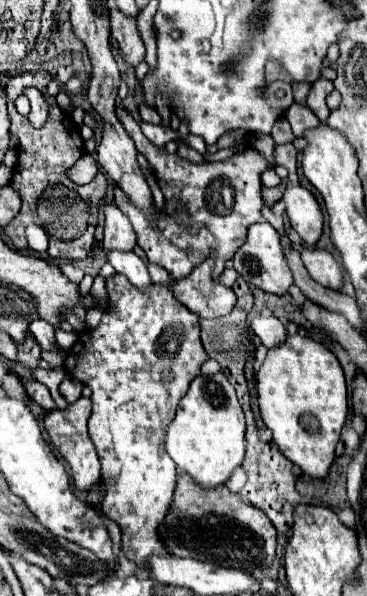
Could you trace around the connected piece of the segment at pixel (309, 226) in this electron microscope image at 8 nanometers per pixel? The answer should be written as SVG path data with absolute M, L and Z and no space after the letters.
M288 186L284 192L286 214L290 218L292 228L298 236L308 244L314 246L322 236L322 210L312 192L302 186Z

